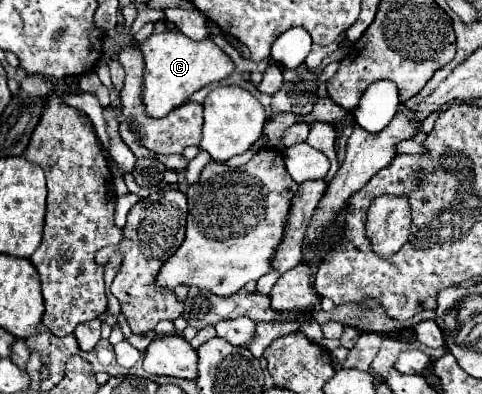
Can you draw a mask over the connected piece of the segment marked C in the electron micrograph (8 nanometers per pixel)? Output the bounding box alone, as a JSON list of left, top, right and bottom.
[104,29,234,117]

